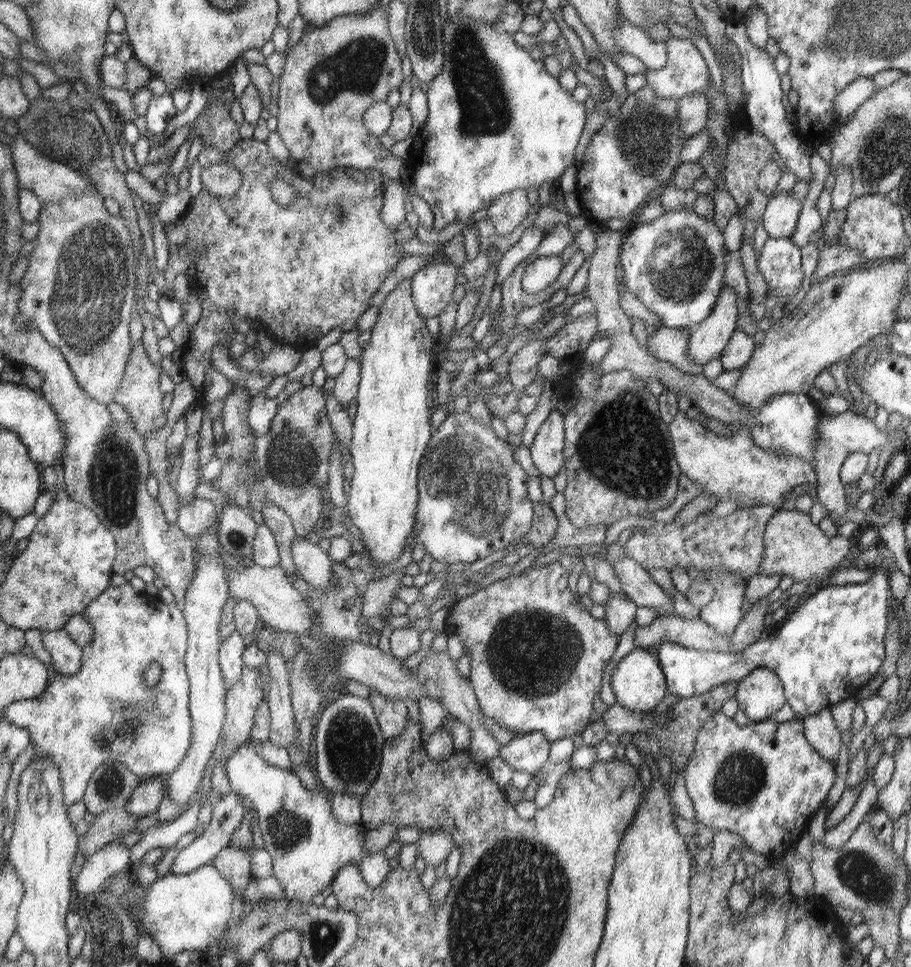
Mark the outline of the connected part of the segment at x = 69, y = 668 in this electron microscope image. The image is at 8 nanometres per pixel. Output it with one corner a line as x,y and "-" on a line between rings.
64,628
42,631
42,644
52,659
52,670
56,678
61,675
75,675
82,665
83,650
74,643

